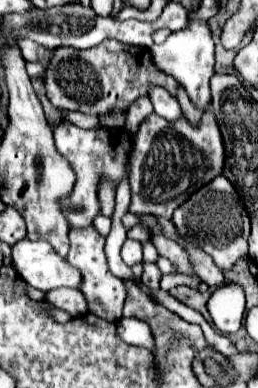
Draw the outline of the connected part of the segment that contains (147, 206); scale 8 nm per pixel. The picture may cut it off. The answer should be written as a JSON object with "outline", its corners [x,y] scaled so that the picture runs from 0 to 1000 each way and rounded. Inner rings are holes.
{"outline":[[[810,286],[779,307],[779,327],[740,327],[717,302],[678,317],[578,296],[516,353],[516,399],[500,436],[508,472],[508,528],[500,544],[523,554],[624,554],[663,564],[671,544],[709,528],[756,492],[833,461],[864,436],[872,384],[864,358]]]}

